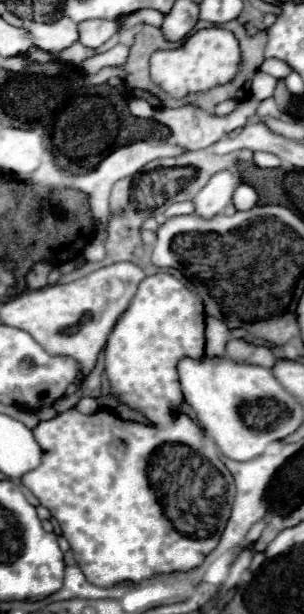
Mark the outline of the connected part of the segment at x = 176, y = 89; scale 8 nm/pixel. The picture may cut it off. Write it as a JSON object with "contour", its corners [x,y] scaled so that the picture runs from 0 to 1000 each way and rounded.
{"contour":[[[694,42],[648,49],[589,78],[530,81],[497,91],[497,130],[523,137],[563,156],[615,156],[622,150],[655,150],[668,143],[701,143],[707,137],[740,137],[793,107],[786,70],[770,57],[734,46]]]}

